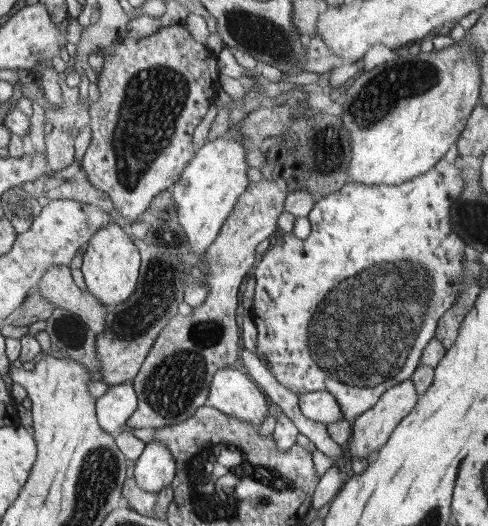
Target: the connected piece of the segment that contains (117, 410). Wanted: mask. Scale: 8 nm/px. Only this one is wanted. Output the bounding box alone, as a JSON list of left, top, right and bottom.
[97,385,139,433]

